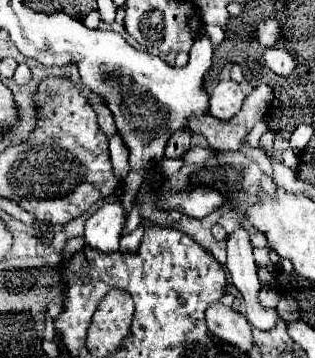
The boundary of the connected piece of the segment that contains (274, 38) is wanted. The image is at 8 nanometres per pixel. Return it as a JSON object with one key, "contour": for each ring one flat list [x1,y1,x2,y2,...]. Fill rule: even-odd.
{"contour":[[275,18,259,22,259,26,253,30,253,36,251,36,251,40,259,42,265,48,271,48,271,46,279,44,281,38,283,38,281,36,281,24]]}

